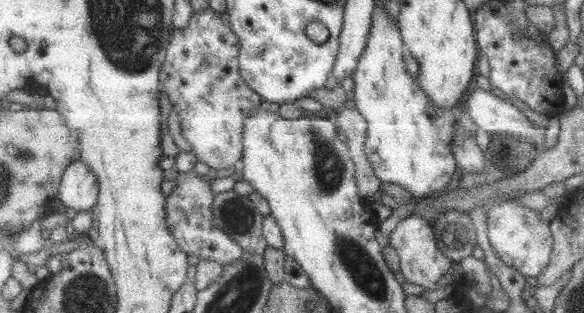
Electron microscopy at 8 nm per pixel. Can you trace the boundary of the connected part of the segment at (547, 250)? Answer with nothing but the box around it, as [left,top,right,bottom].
[489,200,555,281]

